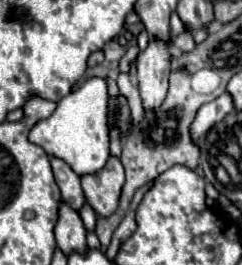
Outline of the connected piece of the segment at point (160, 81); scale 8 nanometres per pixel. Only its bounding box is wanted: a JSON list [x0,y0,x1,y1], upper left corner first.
[137,40,171,108]

